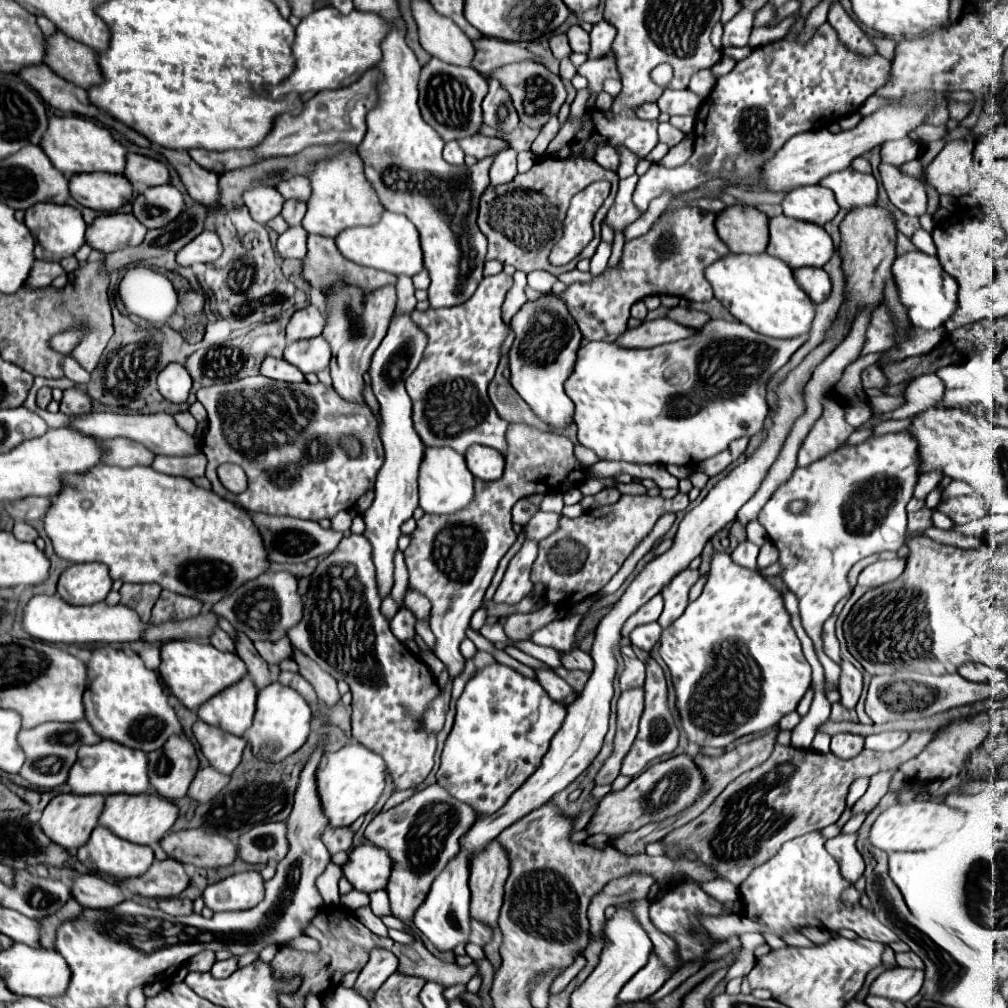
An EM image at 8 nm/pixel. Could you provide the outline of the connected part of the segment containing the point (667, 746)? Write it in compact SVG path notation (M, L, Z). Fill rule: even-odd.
M650 658L648 664L646 664L646 682L644 682L644 692L646 692L646 698L644 698L644 714L642 714L642 720L640 720L640 730L638 730L638 736L630 748L630 752L626 754L626 758L622 760L622 774L624 776L638 776L652 758L656 756L662 756L662 754L672 754L678 746L678 728L674 724L674 718L666 706L666 678L664 678L664 672L662 668Z

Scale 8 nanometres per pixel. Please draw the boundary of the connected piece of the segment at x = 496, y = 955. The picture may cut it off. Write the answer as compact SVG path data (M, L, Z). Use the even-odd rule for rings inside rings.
M496 926L496 928L494 928L494 938L492 938L492 942L488 942L488 944L484 946L486 958L492 962L492 966L494 966L496 972L498 972L500 966L502 966L502 956L500 956L502 942L504 942L504 934L502 934L502 930Z

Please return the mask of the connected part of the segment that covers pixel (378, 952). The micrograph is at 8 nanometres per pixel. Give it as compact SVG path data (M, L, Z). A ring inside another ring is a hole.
M376 948L374 952L370 952L370 960L368 964L364 966L364 970L360 972L356 984L354 984L354 990L366 998L368 1002L374 1000L374 994L376 990L384 984L384 980L394 974L398 968L398 960L392 952L386 952L382 948Z

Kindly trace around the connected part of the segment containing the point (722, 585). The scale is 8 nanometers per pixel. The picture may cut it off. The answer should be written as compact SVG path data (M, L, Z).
M718 550L712 552L710 578L700 598L690 602L686 612L664 628L660 656L672 674L682 730L698 746L726 748L740 736L778 726L782 716L796 710L812 682L812 668L802 654L782 594L758 570L738 566L728 552Z

